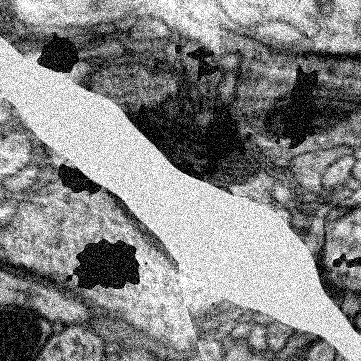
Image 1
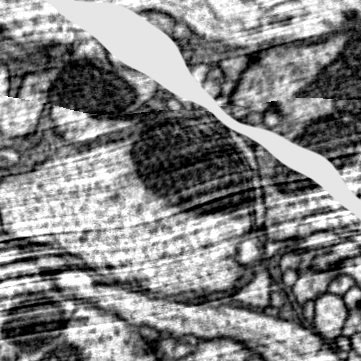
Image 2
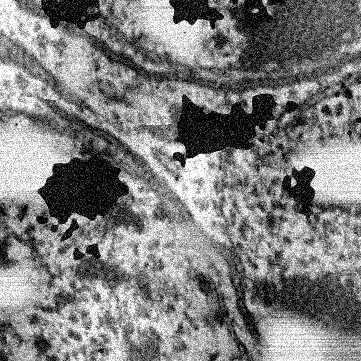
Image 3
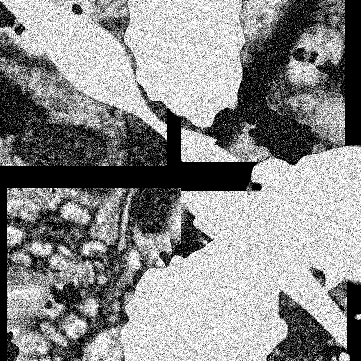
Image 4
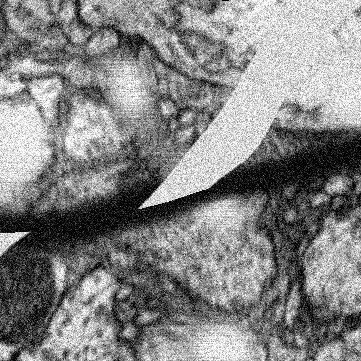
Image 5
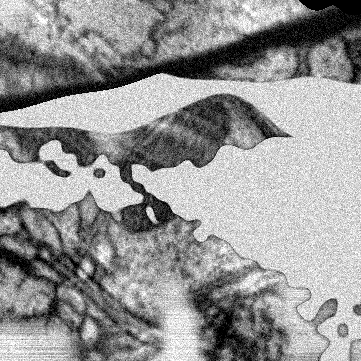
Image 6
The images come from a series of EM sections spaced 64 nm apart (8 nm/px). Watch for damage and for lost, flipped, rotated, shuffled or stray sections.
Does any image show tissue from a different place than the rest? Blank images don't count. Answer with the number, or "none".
3

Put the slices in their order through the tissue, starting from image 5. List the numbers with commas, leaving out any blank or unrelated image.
5, 1, 6, 4, 2

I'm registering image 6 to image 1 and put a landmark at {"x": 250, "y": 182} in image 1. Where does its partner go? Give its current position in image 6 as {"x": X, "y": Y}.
{"x": 124, "y": 233}

